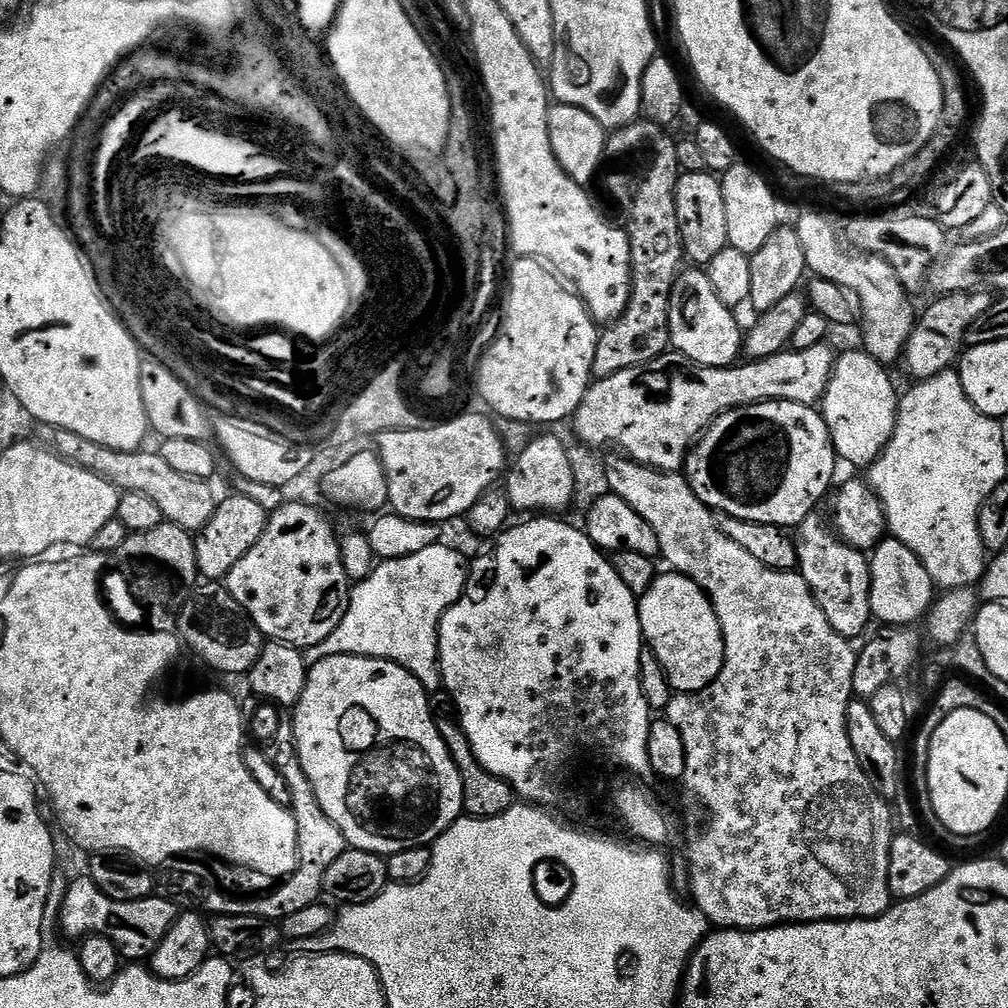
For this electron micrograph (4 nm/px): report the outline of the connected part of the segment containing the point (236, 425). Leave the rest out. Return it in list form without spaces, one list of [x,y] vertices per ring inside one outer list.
[[[224,414],[219,419],[214,424],[214,440],[220,443],[219,451],[224,451],[229,462],[236,467],[237,474],[252,484],[261,484],[264,488],[284,488],[294,483],[312,464],[313,449],[307,444],[287,440],[285,436],[277,436],[259,424],[249,424],[236,416]]]

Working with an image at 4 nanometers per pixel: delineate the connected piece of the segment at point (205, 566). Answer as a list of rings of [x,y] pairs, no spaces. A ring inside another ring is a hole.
[[[228,496],[219,501],[212,520],[195,537],[196,566],[208,582],[220,582],[245,554],[262,538],[268,525],[269,509],[264,509],[252,496]]]

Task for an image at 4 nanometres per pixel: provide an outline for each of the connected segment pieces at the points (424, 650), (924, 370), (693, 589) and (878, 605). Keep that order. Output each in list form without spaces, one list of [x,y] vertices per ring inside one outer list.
[[[444,543],[426,546],[426,550],[418,550],[418,554],[380,560],[372,573],[351,589],[348,609],[342,622],[338,622],[334,634],[330,634],[326,642],[318,642],[318,646],[303,649],[305,662],[311,666],[335,656],[369,656],[375,660],[389,660],[414,674],[425,692],[435,694],[436,691],[441,691],[440,623],[448,608],[459,602],[464,595],[470,571],[466,560],[464,564],[463,554]]]
[[[949,292],[935,297],[936,301],[917,319],[910,338],[904,347],[902,365],[919,382],[939,372],[949,371],[962,355],[961,341],[964,339],[970,322],[974,322],[984,311],[990,310],[994,299],[993,293]]]
[[[671,570],[657,575],[656,580],[646,590],[644,596],[639,597],[640,629],[644,635],[645,645],[658,658],[662,670],[668,676],[668,683],[680,694],[701,692],[710,682],[718,678],[724,665],[724,639],[718,622],[718,614],[714,614],[714,606],[705,594],[689,576]]]
[[[886,538],[870,554],[872,585],[870,586],[870,606],[872,615],[884,626],[912,626],[915,620],[923,621],[934,603],[934,585],[926,566],[895,538]]]

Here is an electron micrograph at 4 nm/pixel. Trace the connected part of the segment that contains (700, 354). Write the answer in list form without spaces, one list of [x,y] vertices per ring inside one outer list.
[[[688,266],[676,277],[670,294],[671,347],[696,364],[711,368],[730,368],[741,359],[745,333],[740,332],[737,313],[714,294],[707,271]]]

